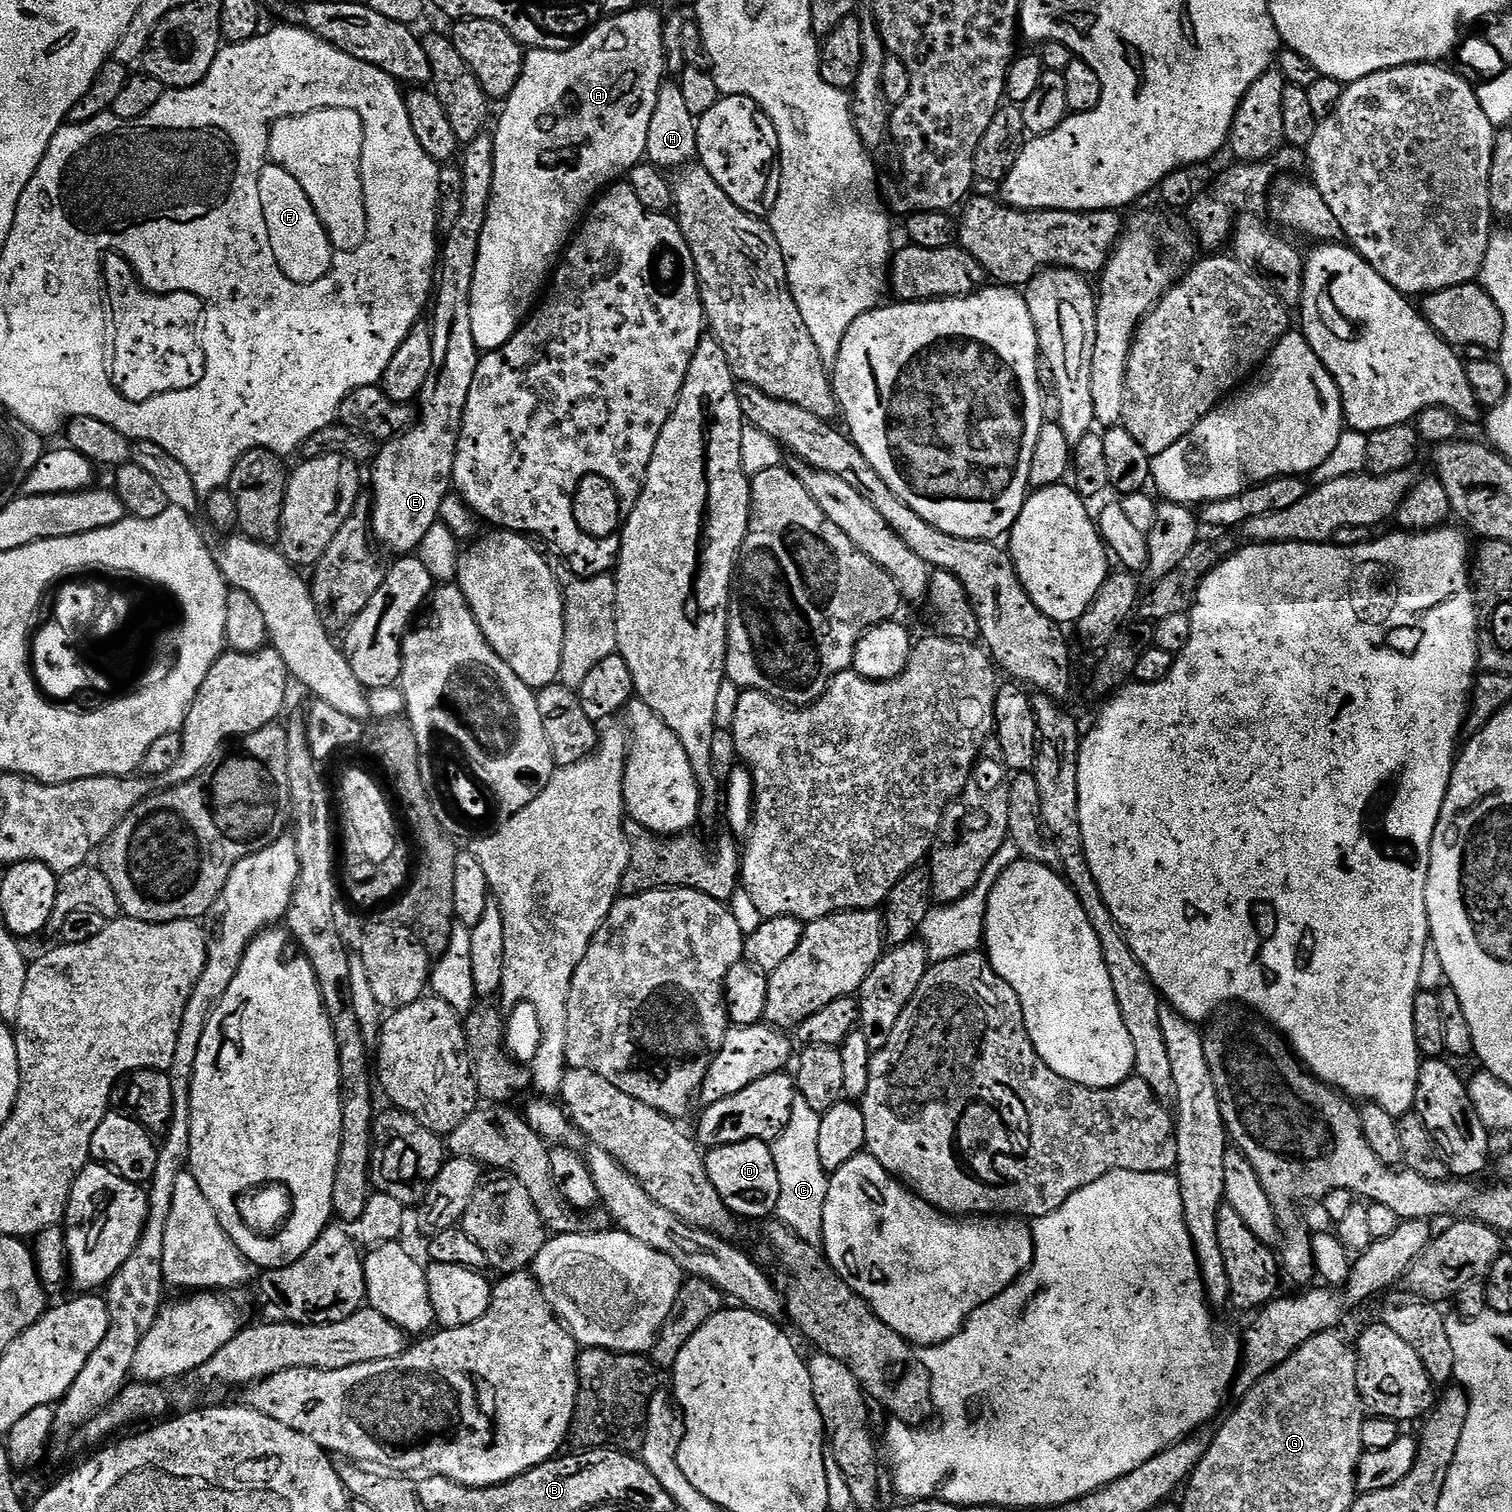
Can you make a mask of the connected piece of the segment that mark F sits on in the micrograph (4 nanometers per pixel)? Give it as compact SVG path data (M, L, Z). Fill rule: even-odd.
M271 162L267 163L266 167L263 165L259 169L257 183L258 195L267 229L270 229L270 232L272 232L270 236L278 240L276 246L284 248L284 250L280 250L280 254L282 254L280 264L296 280L308 282L308 280L318 278L326 270L326 266L328 266L328 245L330 242L329 236L321 224L321 219L318 218L317 212L313 210L313 204L306 197L306 192L302 186L298 185L298 180L289 171ZM290 242L294 242L292 244L294 254L296 254L296 248L298 248L298 254L304 254L306 260L302 260L302 262L300 260L290 260L290 262L284 260L284 254L288 254Z

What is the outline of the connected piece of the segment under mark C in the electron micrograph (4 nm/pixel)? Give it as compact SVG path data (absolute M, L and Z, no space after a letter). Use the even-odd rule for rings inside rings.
M797 1095L791 1108L790 1122L784 1133L771 1143L774 1164L778 1169L779 1202L776 1207L777 1219L797 1233L803 1241L821 1247L824 1241L822 1217L825 1213L829 1175L818 1155L818 1130L821 1113L812 1110L804 1098Z

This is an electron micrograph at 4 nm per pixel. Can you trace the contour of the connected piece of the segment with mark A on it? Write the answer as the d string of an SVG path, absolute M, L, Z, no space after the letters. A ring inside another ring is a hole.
M632 8L629 12L620 12L617 16L602 21L600 25L597 23L595 26L589 27L588 33L570 50L555 52L554 50L533 48L525 55L522 78L518 78L518 86L514 86L508 99L503 101L504 113L501 114L500 121L496 124L496 132L494 131L492 136L494 142L494 190L490 198L490 210L486 214L486 226L482 226L482 242L478 246L478 266L474 270L474 286L470 289L470 326L474 329L474 342L480 347L481 353L492 352L496 348L500 348L506 342L510 342L510 338L515 332L520 331L521 324L533 311L538 297L545 291L546 285L557 267L558 257L567 249L586 209L593 203L594 198L599 197L609 185L627 177L645 159L647 131L650 129L650 120L657 105L660 85L666 80L666 47L663 42L664 19L665 17L661 13L656 13L652 8Z

